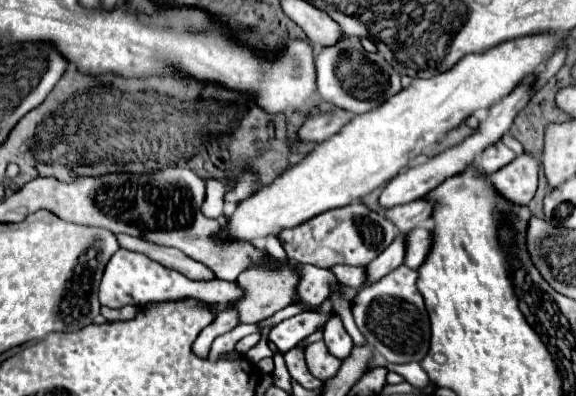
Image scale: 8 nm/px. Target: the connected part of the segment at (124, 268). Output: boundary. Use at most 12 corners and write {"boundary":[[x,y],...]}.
{"boundary":[[118,249],[100,305],[120,309],[196,297],[230,305],[236,281],[192,281],[146,255]]}

